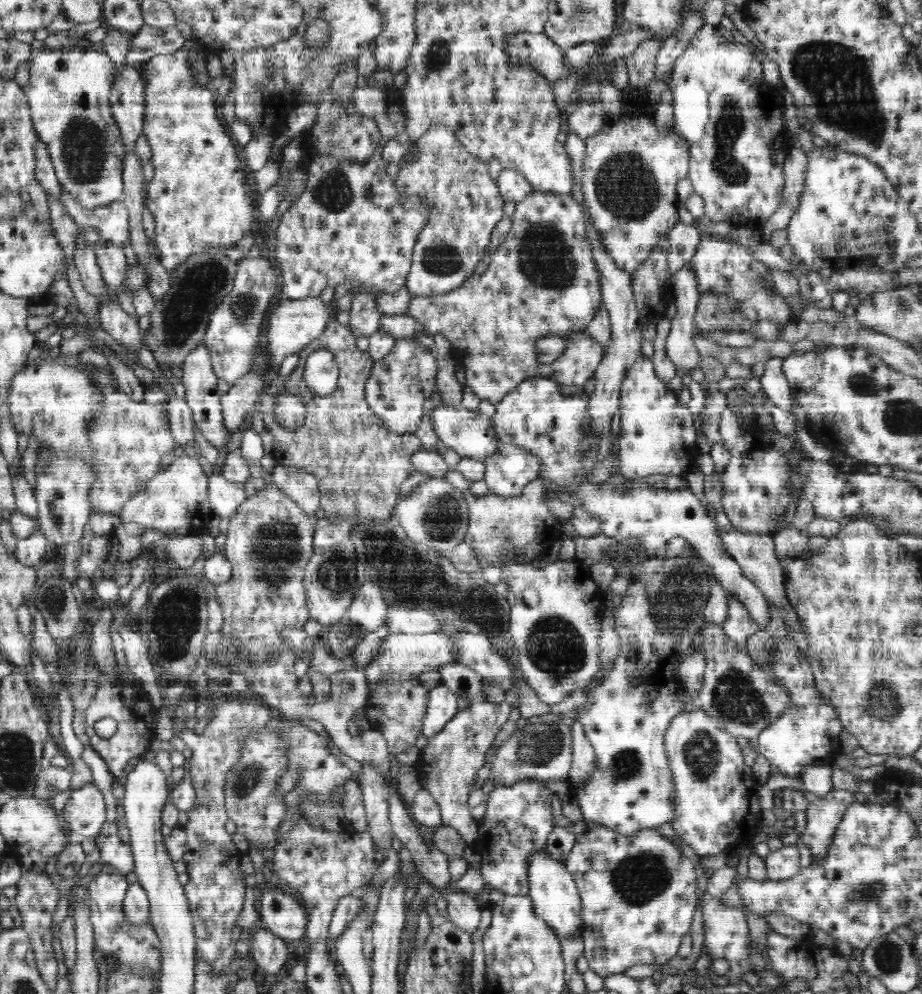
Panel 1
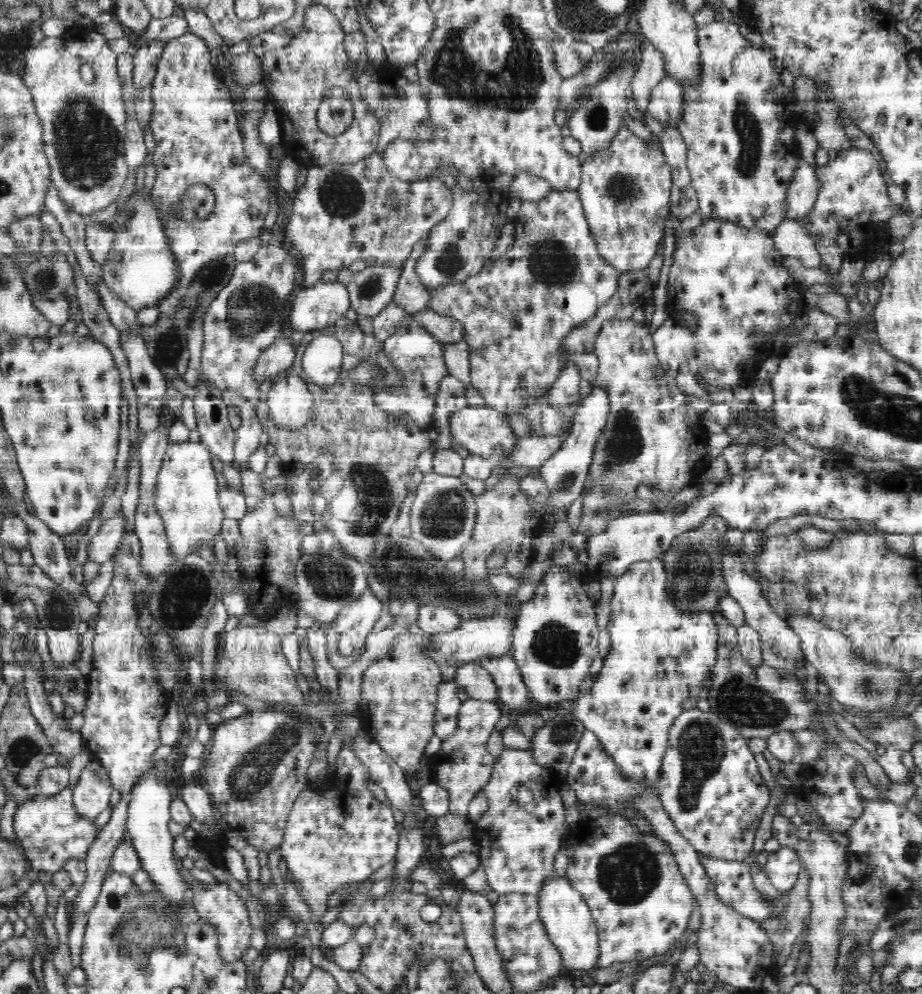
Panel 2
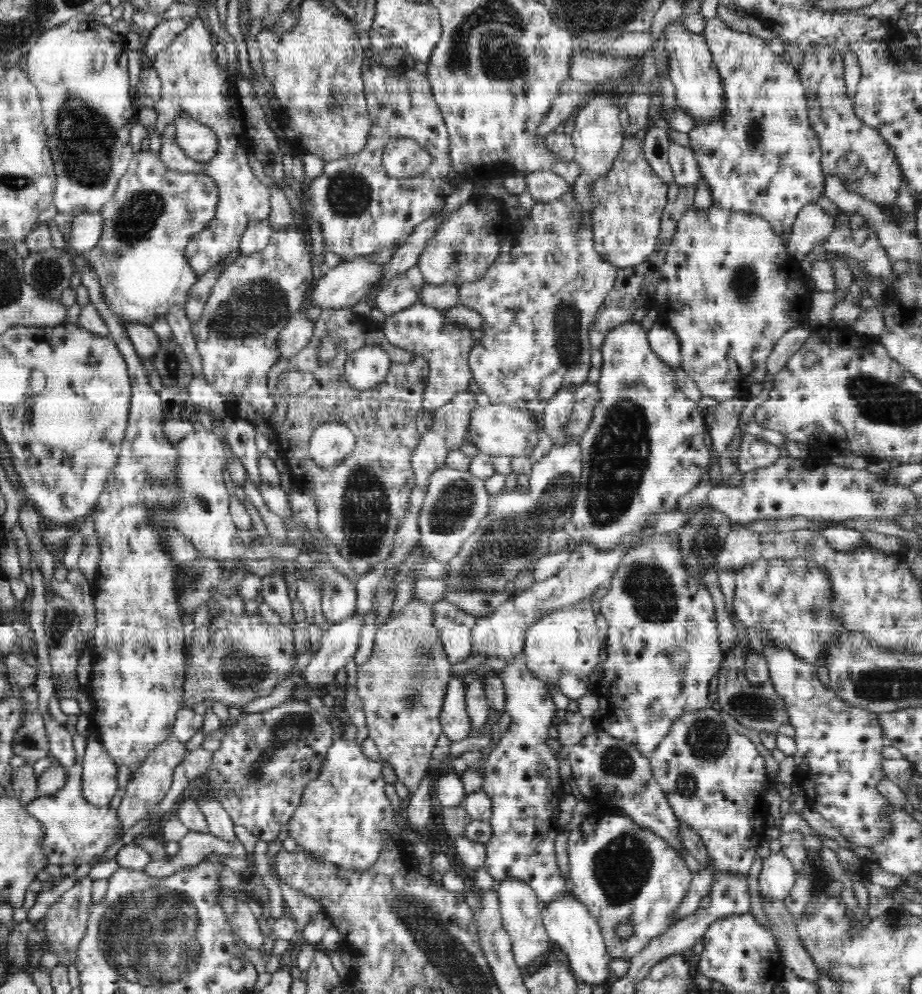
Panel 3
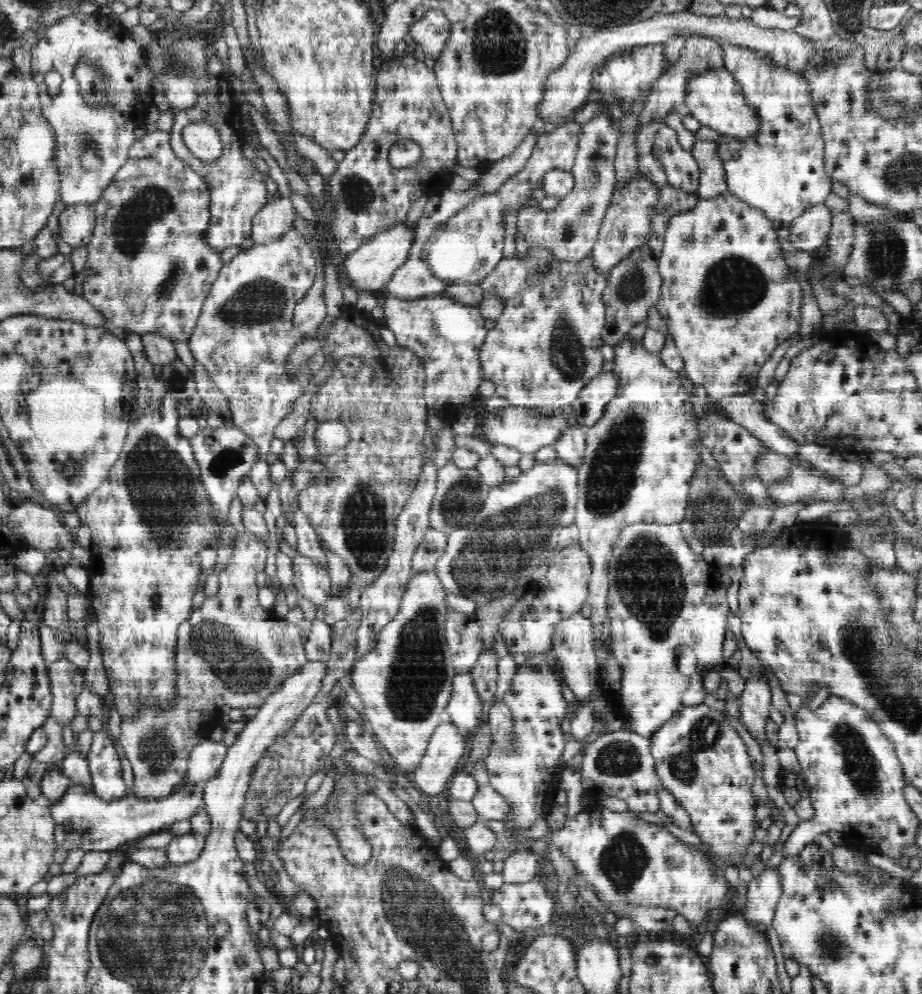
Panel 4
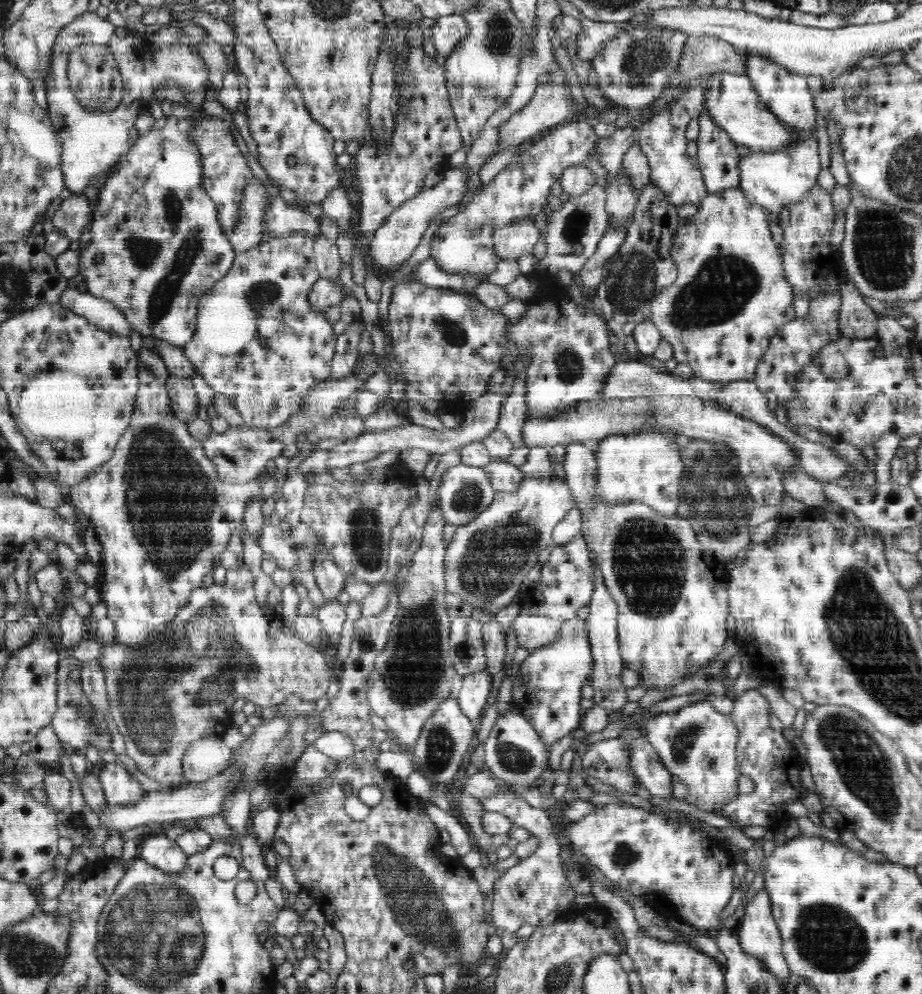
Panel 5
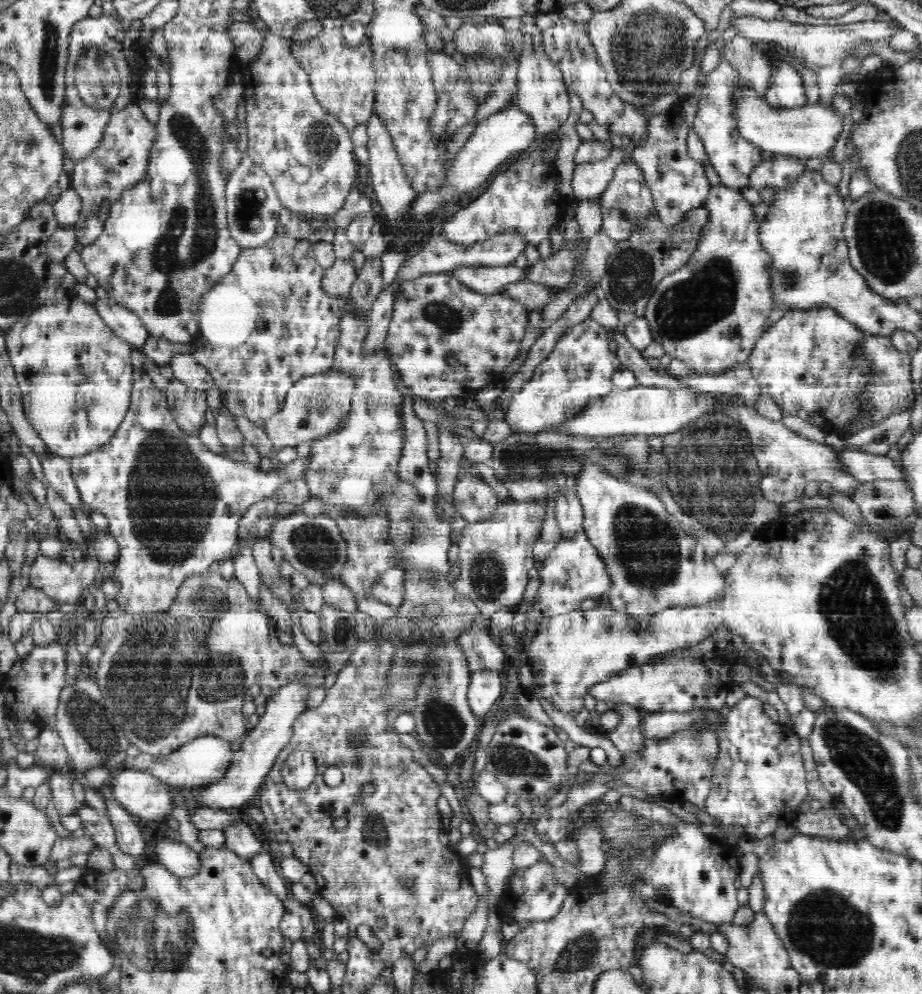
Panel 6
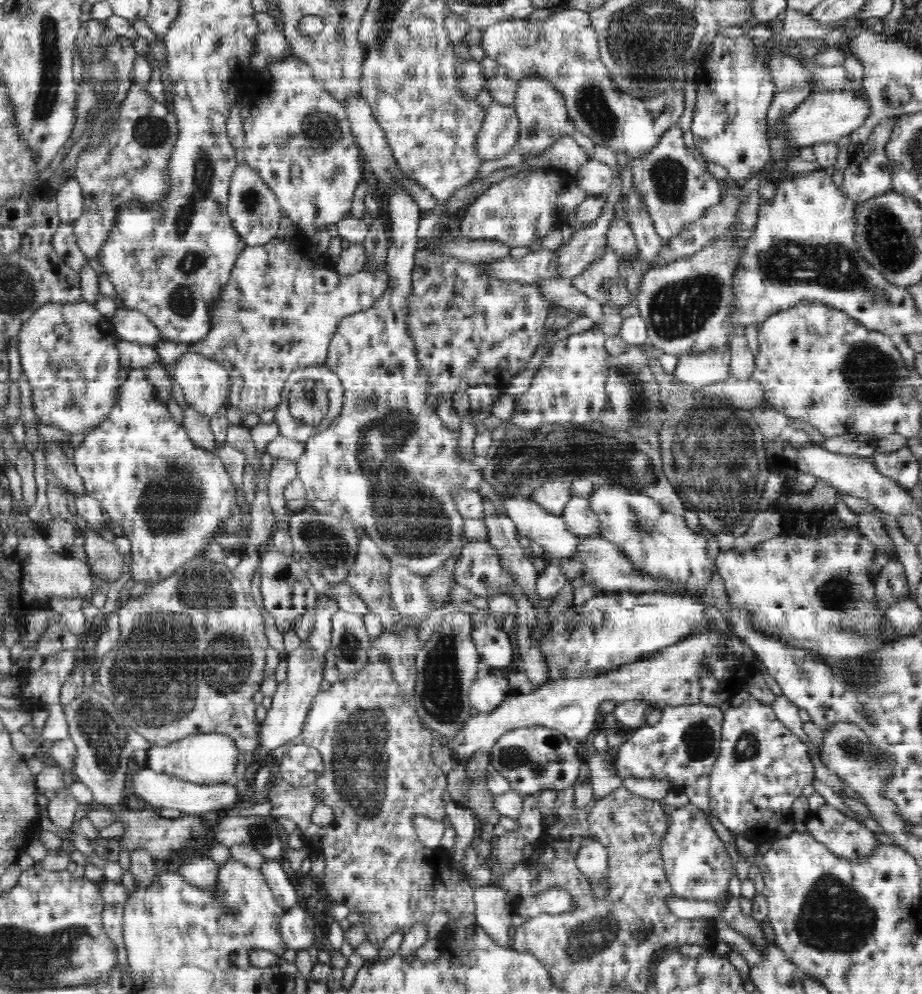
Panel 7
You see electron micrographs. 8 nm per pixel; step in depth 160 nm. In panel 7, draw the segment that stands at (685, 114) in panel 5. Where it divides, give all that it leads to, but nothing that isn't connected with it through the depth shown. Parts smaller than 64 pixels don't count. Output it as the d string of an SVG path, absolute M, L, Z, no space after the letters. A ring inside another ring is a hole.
M674 125L666 130L662 140L651 150L630 160L633 190L640 193L646 211L652 217L654 228L663 242L686 230L691 222L705 215L706 209L717 205L724 195L718 180L710 175L704 164L696 161L686 143L688 142L684 141L682 131Z

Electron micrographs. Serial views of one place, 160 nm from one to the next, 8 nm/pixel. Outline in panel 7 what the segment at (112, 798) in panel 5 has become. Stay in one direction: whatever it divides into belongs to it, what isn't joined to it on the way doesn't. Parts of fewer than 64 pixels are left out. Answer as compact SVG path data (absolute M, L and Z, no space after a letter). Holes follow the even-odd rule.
M147 766L135 772L132 778L132 792L136 798L144 800L153 808L175 808L182 814L214 815L218 809L232 808L238 798L238 791L233 781L216 784L196 784L180 780L170 774L158 774Z

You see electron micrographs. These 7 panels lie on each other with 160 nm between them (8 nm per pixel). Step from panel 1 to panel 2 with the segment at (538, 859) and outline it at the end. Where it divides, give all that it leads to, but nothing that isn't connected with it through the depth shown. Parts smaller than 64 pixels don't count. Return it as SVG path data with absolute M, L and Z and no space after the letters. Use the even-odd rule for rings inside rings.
M546 878L542 892L537 895L539 916L550 941L562 955L566 972L581 974L596 969L599 955L598 929L587 903L576 888L564 878Z

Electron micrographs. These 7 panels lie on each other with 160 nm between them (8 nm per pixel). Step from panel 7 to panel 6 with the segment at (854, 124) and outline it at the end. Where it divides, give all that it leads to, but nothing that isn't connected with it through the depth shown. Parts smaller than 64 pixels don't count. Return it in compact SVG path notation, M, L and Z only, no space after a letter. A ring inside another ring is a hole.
M748 87L742 89L733 100L733 119L739 135L754 147L778 156L798 157L802 160L826 156L842 131L842 116L833 106L822 106L816 102L798 108L777 109Z

